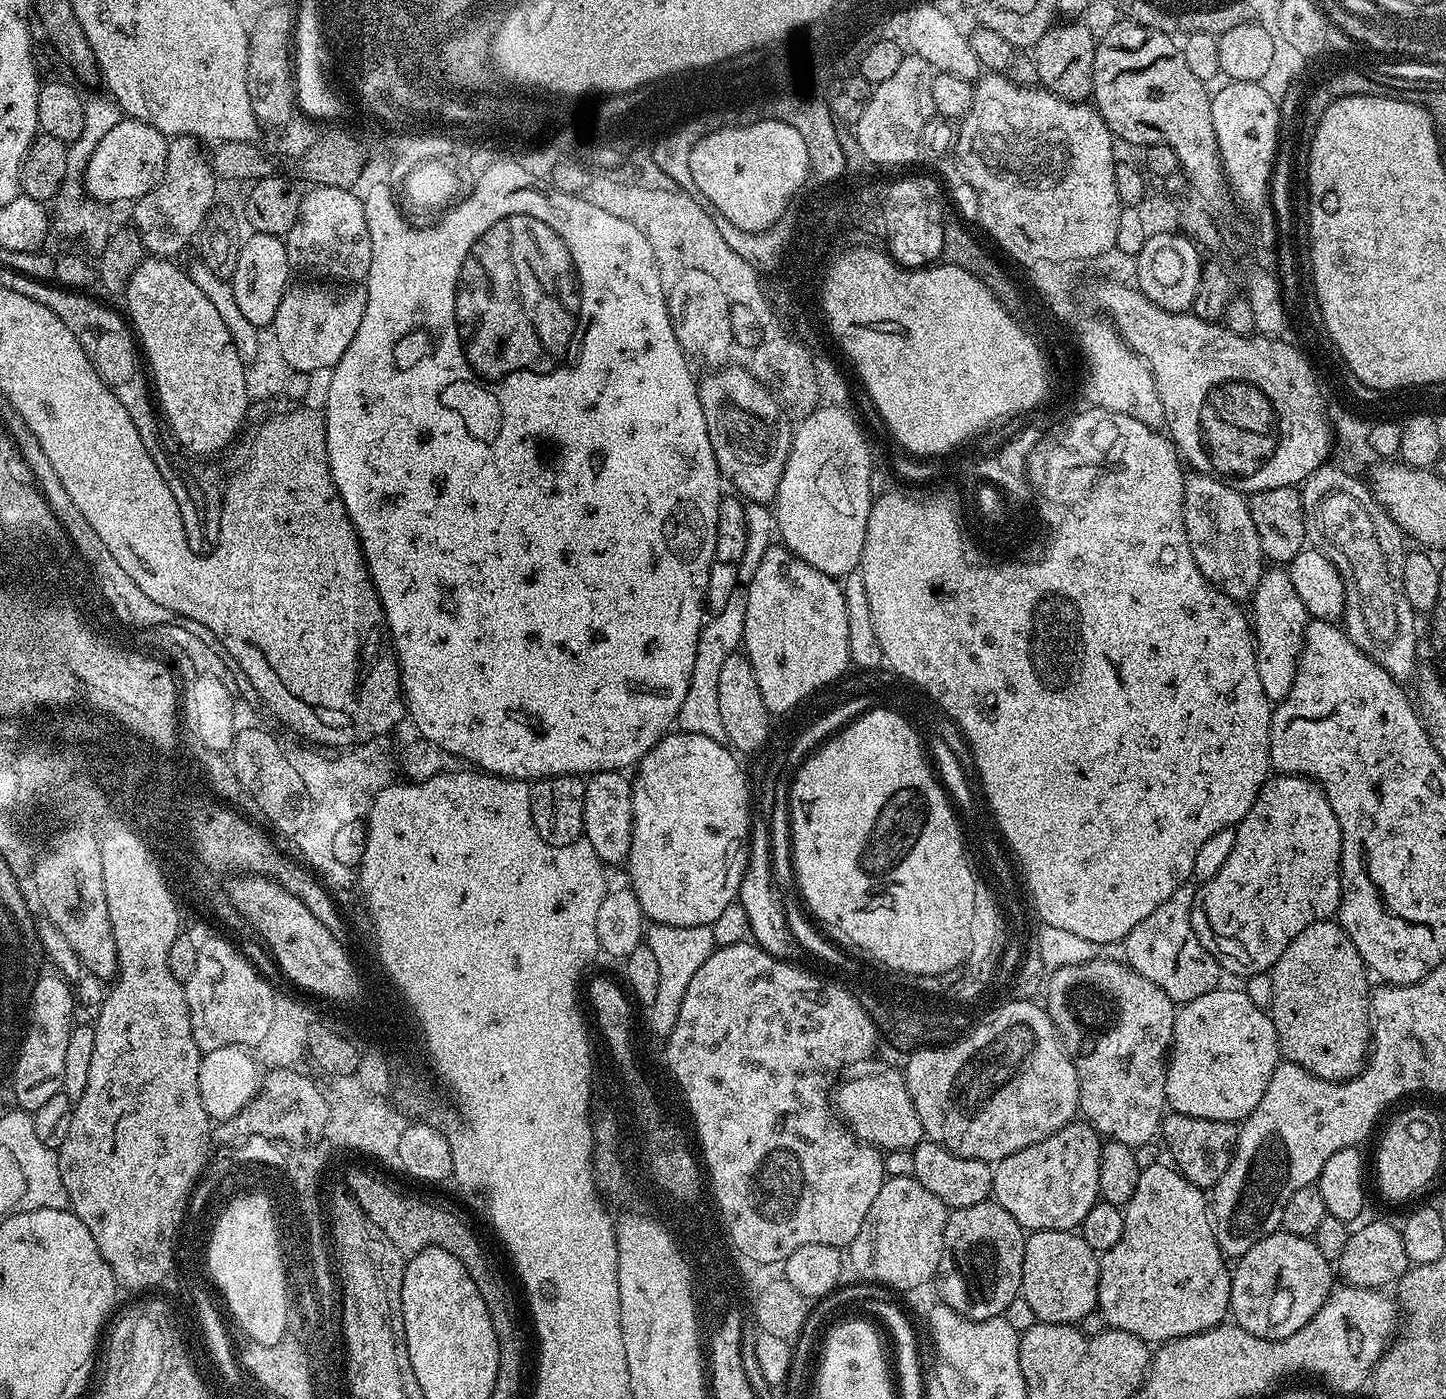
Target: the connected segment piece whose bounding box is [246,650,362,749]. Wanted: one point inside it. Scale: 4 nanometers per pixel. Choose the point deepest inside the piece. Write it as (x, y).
(324, 725)

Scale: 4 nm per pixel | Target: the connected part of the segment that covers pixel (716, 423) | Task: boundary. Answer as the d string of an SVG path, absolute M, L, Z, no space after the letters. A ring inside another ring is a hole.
M720 366L709 376L700 376L698 387L710 446L720 467L721 477L733 484L745 501L771 505L778 494L784 467L788 461L790 440L787 435L776 436L780 416L776 413L777 397L768 385L747 367Z

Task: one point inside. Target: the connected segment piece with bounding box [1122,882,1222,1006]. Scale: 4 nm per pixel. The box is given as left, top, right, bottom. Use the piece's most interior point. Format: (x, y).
(1164, 948)

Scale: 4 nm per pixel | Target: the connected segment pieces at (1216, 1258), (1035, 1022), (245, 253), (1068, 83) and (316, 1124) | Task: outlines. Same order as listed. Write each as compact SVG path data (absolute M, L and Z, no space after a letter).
M1163 1162L1140 1170L1138 1186L1134 1186L1134 1194L1130 1198L1130 1202L1123 1205L1122 1211L1124 1213L1122 1238L1118 1238L1117 1244L1110 1251L1099 1257L1100 1281L1098 1282L1096 1299L1098 1301L1098 1311L1104 1315L1104 1321L1108 1324L1109 1329L1129 1332L1149 1345L1159 1346L1167 1340L1177 1340L1183 1336L1205 1332L1207 1328L1216 1328L1219 1324L1225 1323L1232 1306L1232 1272L1229 1265L1228 1268L1224 1265L1226 1263L1224 1251L1220 1249L1216 1241L1216 1229L1210 1215L1210 1200L1205 1189L1191 1184L1171 1163Z
M1013 1004L1012 1007L1004 1008L996 1019L992 1020L992 1023L988 1023L987 1027L965 1031L959 1038L943 1046L917 1048L907 1057L907 1060L908 1065L902 1068L904 1084L910 1090L910 1098L914 1102L914 1110L924 1127L925 1137L964 1158L999 1162L1010 1154L1018 1154L1018 1150L1026 1150L1026 1146L1034 1146L1038 1142L1050 1138L1050 1134L1073 1123L1080 1112L1080 1075L1076 1072L1074 1062L1068 1057L1068 1052L1063 1044L1053 1035L1051 1024L1045 1019L1043 1012L1028 1007L1028 1004Z
M258 232L249 237L240 245L230 283L242 314L256 328L264 330L271 325L274 314L278 314L278 302L282 302L284 291L290 287L288 251L279 236Z
M1083 22L1060 23L1053 23L1052 27L1046 30L1046 34L1038 38L1030 55L1036 64L1038 78L1043 87L1063 100L1084 102L1092 95L1097 38Z
M276 1068L272 1073L263 1077L259 1092L248 1105L244 1107L238 1115L232 1116L228 1120L219 1121L214 1128L214 1140L218 1145L232 1144L240 1146L246 1140L257 1137L261 1141L278 1140L285 1144L316 1144L325 1138L324 1131L328 1128L328 1100L320 1093L320 1088L308 1076L303 1076L300 1072L295 1072L292 1068Z

